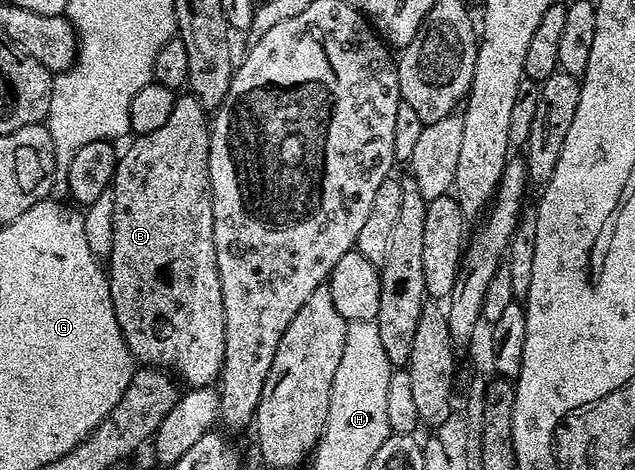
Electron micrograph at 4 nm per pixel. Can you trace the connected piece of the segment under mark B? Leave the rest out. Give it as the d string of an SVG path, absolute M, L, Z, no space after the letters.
M191 94L177 95L174 111L160 127L145 136L136 136L133 144L125 152L119 153L116 173L112 176L110 191L114 194L114 238L112 255L106 264L106 275L110 294L114 302L114 314L124 335L126 346L132 352L133 361L150 368L159 368L171 374L181 385L189 389L206 388L217 383L220 370L224 366L224 307L222 306L222 282L218 274L218 258L214 250L214 210L212 191L208 177L208 133L210 116Z

